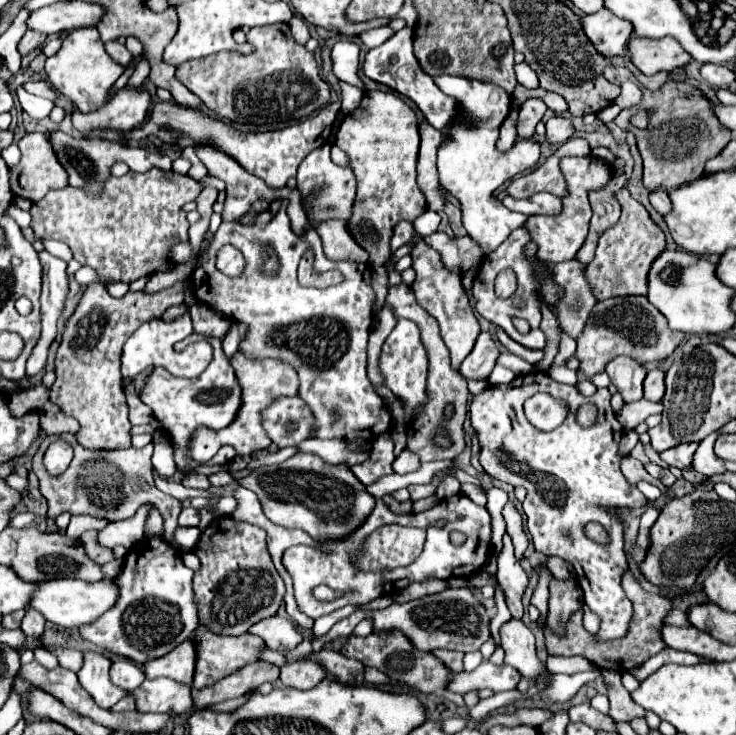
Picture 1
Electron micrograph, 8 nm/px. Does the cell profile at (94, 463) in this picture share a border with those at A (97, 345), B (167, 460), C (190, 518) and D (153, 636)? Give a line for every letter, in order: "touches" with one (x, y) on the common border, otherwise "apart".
A: touches (97, 448)
B: touches (151, 458)
C: touches (178, 517)
D: touches (170, 543)

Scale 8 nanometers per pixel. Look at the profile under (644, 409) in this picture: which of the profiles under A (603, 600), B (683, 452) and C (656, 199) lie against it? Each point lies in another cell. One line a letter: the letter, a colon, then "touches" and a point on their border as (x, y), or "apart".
A: touches (618, 421)
B: apart
C: apart

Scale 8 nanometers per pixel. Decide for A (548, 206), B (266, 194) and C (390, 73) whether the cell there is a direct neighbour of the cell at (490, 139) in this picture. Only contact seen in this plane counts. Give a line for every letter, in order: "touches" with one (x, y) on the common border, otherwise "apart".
A: touches (512, 209)
B: apart
C: touches (447, 95)

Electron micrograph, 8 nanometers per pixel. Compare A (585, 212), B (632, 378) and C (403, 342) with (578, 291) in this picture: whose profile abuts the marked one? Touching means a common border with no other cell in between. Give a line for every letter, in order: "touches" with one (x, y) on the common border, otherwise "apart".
A: touches (558, 262)
B: apart
C: apart

